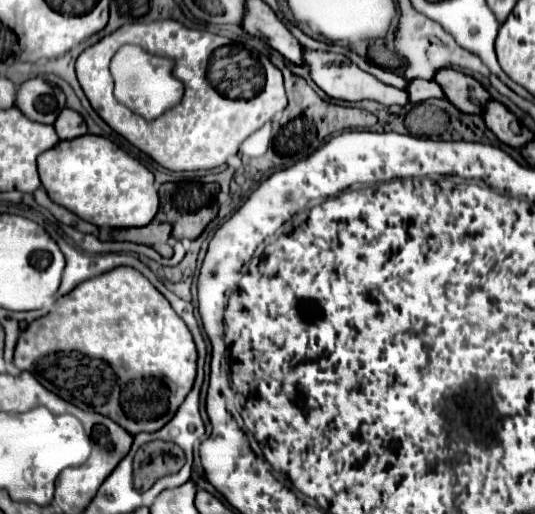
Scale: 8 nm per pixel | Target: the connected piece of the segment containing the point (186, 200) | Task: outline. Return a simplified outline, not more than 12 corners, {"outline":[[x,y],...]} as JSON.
{"outline":[[164,183],[158,219],[196,239],[218,215],[218,183]]}

